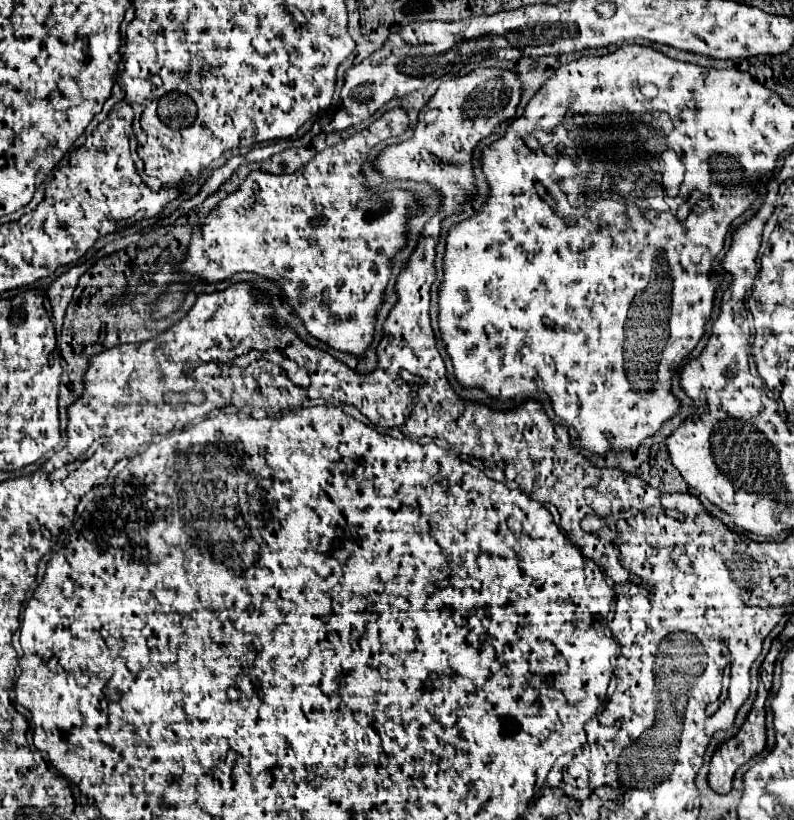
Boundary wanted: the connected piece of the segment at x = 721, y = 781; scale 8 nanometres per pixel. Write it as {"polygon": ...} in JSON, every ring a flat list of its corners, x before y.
{"polygon":[[759,691,759,693,757,693,757,699,755,699,755,703,753,703,753,709,749,711,749,715,747,715,743,727,739,729,739,733,733,735,733,737,729,737,729,739,725,739,725,741,717,747,717,751,713,753,713,757,711,757,707,783,709,783,709,787,711,787,715,793,719,793,719,795,725,795,725,793,731,791,731,781,733,781,735,771,737,771,743,763,747,763,751,757,755,757,757,753,761,753,763,747,765,747,765,695,767,695,765,691]]}

